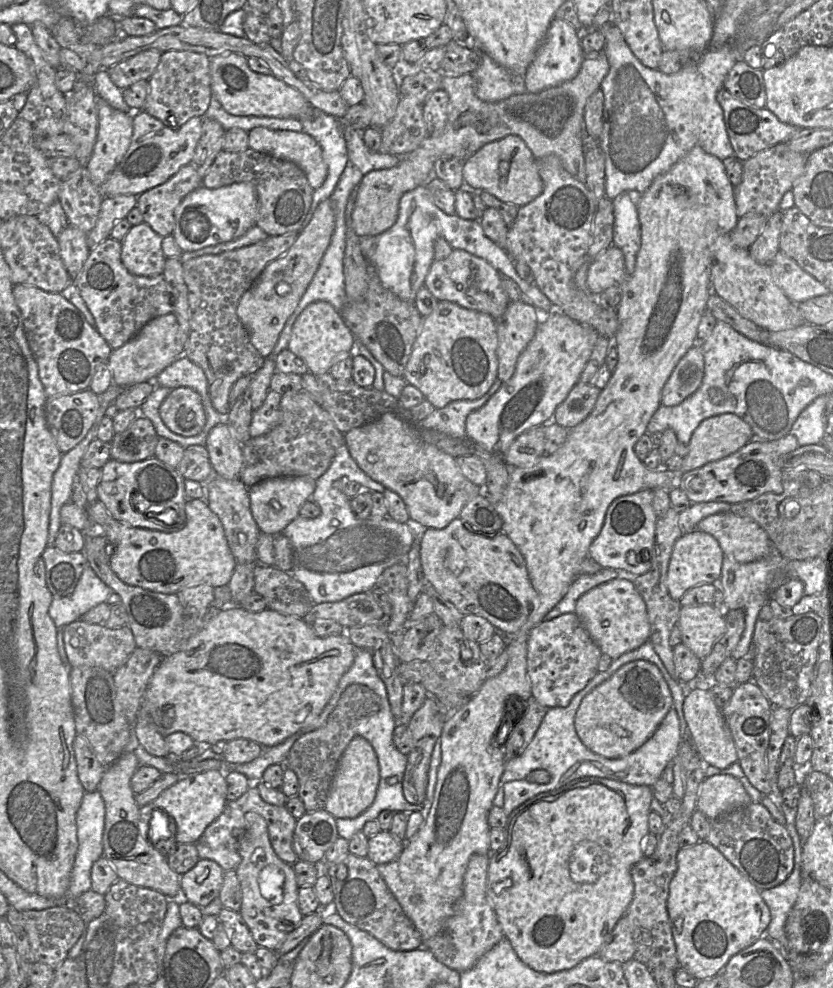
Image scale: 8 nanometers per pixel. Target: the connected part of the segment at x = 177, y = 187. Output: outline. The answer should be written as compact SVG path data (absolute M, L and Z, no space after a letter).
M185 165L165 183L137 196L136 208L147 223L161 237L173 234L175 210L181 201L202 185L203 178L193 166Z

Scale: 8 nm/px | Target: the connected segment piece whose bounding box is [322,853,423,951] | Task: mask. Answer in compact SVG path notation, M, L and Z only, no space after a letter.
M351 853L340 862L322 864L332 885L334 910L347 923L366 931L394 951L411 951L423 947L423 938L382 879L377 865L367 857Z

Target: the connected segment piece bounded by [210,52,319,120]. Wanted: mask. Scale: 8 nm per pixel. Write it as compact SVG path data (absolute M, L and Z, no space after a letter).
M224 53L210 58L210 71L212 95L231 115L305 120L319 111L312 108L300 92L272 74L264 75L251 70L247 57L239 53Z

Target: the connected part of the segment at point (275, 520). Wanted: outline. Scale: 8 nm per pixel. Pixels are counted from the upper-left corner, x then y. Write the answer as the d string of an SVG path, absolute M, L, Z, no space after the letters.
M276 477L249 488L250 509L261 533L276 536L299 516L303 504L311 499L316 480L309 477Z

